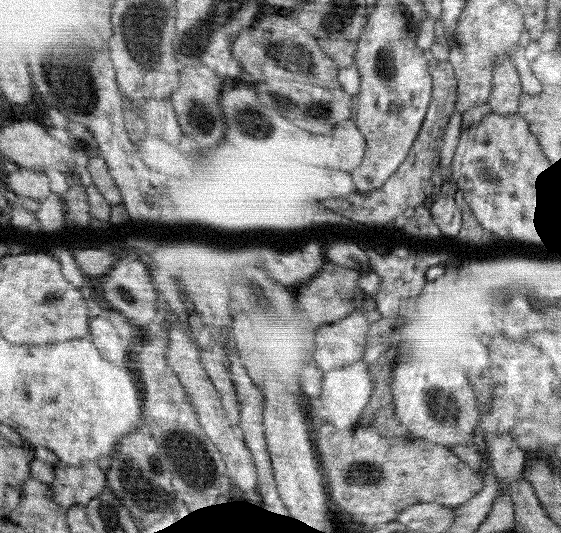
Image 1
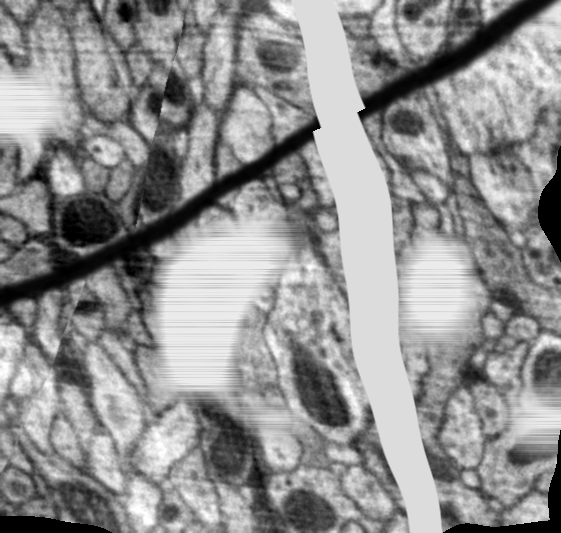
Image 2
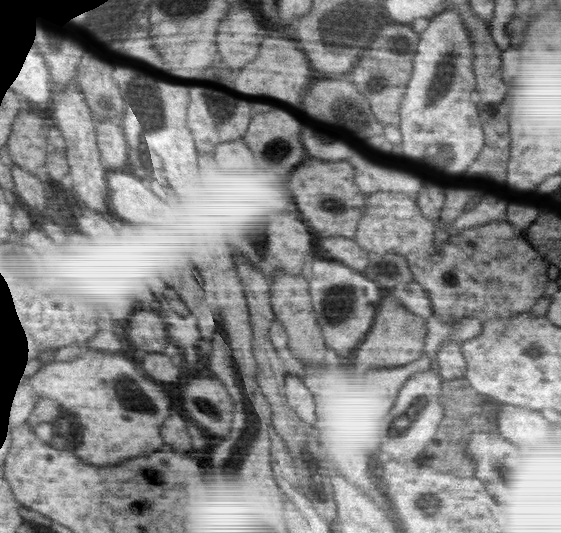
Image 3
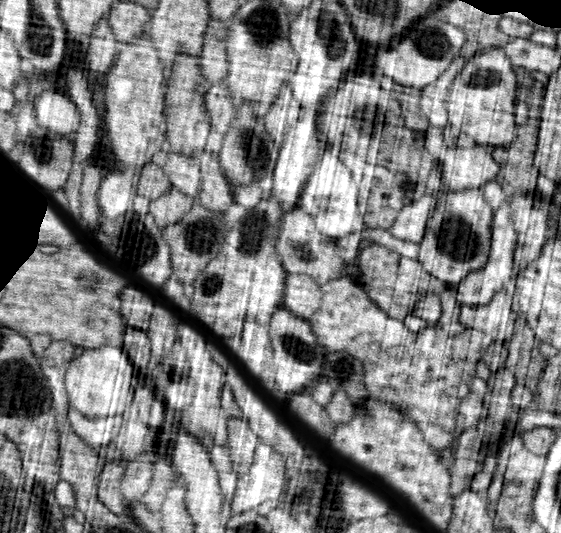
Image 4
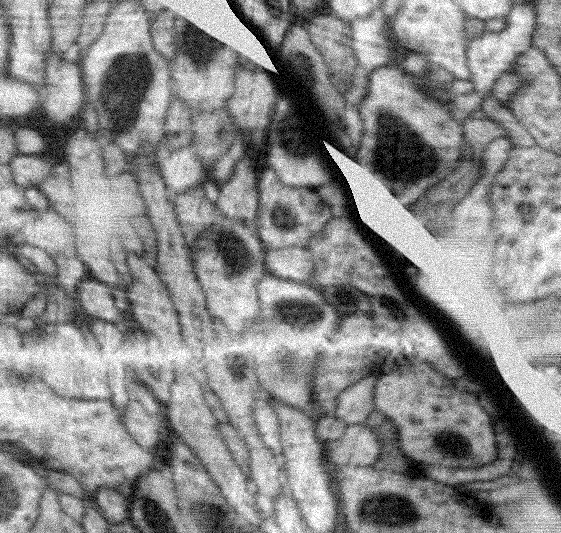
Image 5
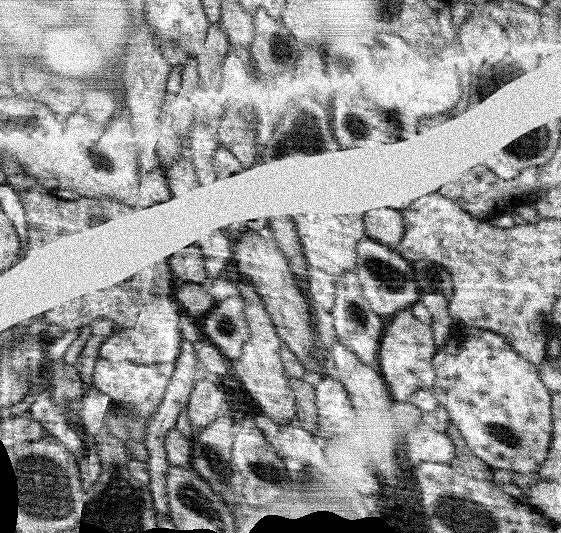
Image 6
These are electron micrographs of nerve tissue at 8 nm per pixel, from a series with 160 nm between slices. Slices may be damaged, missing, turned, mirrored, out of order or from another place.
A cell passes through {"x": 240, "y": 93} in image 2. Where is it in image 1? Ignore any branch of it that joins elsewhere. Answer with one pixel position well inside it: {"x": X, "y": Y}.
{"x": 261, "y": 135}

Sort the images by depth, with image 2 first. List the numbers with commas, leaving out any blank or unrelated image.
2, 4, 6, 5, 1, 3

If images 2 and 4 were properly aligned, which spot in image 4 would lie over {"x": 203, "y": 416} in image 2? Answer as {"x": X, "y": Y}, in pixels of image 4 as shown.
{"x": 276, "y": 471}

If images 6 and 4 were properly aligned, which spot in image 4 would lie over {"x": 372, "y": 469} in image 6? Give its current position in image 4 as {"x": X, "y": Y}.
{"x": 311, "y": 523}

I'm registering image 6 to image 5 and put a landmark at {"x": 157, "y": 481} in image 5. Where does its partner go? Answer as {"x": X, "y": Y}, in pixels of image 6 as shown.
{"x": 220, "y": 439}

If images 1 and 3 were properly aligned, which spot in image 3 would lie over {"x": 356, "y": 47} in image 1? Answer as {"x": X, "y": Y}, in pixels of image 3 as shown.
{"x": 402, "y": 93}

